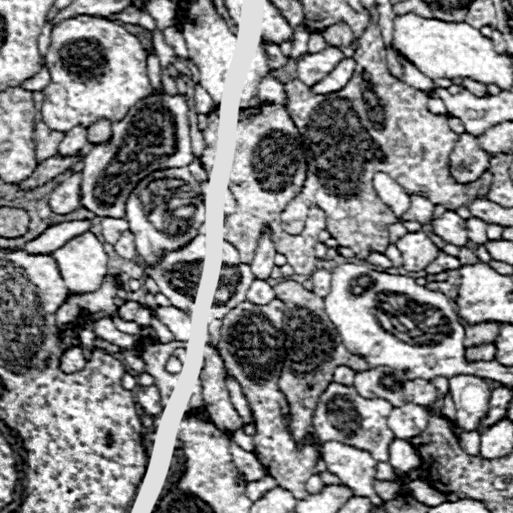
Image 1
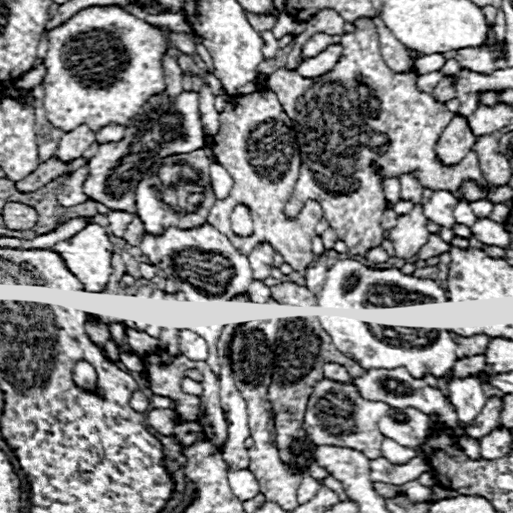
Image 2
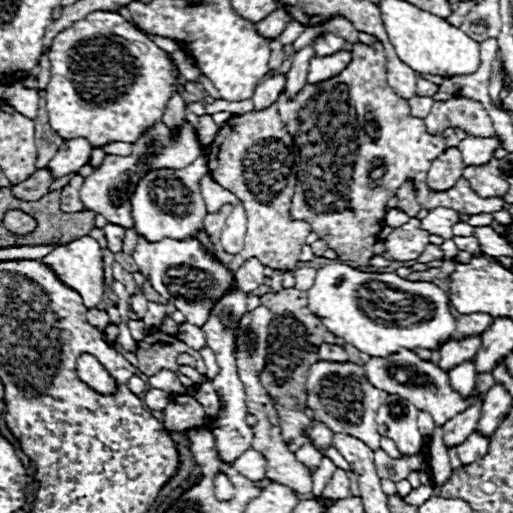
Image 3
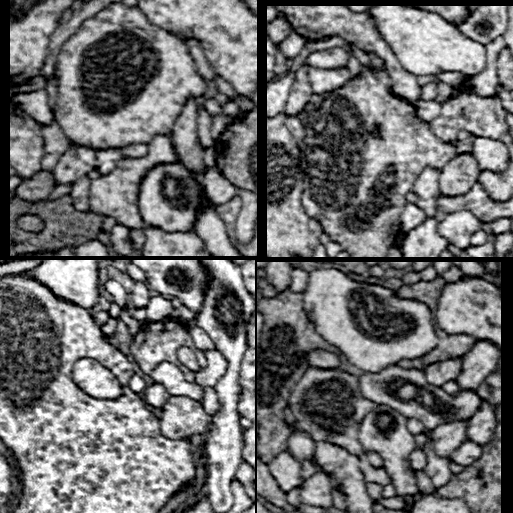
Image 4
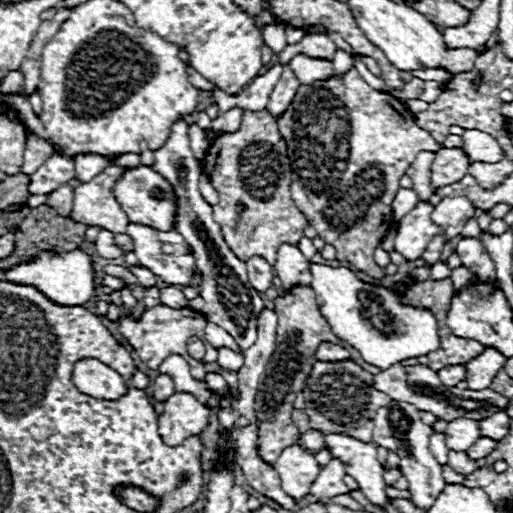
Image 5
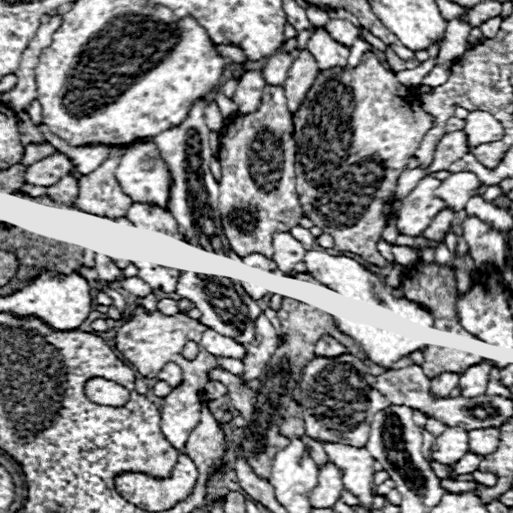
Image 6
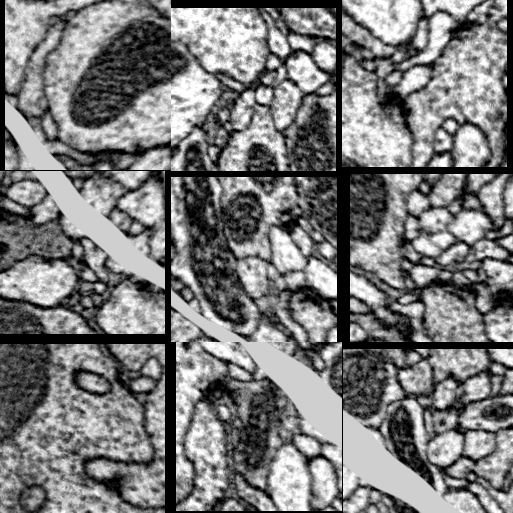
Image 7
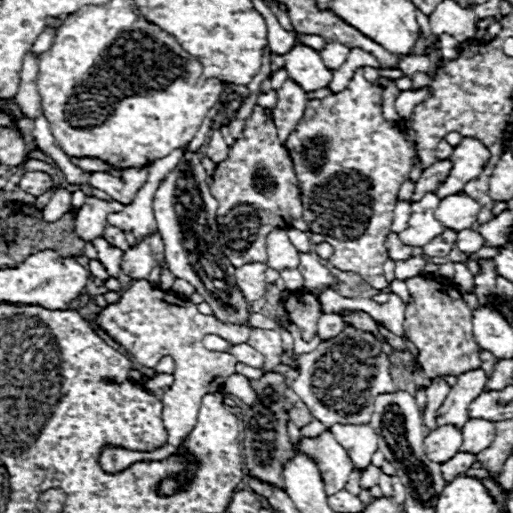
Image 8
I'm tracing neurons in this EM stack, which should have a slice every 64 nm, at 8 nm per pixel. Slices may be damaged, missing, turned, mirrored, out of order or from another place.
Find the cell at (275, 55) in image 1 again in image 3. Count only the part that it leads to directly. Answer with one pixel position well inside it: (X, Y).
(278, 51)

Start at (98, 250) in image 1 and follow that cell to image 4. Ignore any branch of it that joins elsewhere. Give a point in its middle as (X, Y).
(73, 275)

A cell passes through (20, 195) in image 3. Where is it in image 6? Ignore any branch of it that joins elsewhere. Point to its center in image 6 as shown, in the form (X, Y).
(9, 180)

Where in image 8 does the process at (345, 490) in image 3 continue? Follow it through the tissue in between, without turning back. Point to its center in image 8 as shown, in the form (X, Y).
(336, 466)

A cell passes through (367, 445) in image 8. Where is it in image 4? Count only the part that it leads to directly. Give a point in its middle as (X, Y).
(345, 468)

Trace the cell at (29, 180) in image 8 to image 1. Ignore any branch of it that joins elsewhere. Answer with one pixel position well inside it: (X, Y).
(74, 141)

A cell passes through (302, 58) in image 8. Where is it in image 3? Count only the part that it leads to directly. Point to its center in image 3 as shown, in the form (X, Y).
(321, 68)

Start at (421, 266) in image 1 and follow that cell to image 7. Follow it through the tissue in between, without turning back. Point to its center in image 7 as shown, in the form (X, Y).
(436, 238)

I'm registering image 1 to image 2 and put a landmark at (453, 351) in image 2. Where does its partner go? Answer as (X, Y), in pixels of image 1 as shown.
(459, 343)

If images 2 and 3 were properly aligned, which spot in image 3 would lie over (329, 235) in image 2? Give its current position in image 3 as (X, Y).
(320, 245)

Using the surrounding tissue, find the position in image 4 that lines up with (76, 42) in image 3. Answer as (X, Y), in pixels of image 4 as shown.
(86, 44)

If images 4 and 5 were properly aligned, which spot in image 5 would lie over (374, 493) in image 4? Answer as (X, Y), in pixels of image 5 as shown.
(391, 485)

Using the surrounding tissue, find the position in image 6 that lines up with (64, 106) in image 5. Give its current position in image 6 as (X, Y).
(65, 102)

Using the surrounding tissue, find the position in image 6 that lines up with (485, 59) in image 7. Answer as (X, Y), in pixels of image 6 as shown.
(498, 68)

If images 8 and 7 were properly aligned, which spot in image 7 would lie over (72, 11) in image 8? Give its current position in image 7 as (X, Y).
(78, 9)

